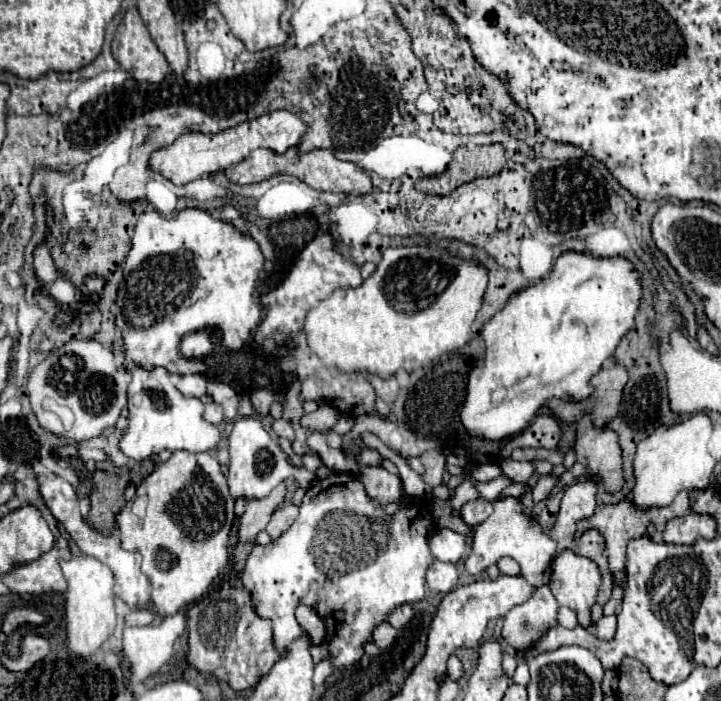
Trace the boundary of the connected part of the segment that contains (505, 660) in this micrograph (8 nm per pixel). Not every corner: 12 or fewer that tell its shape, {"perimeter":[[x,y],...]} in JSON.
{"perimeter":[[506,648],[502,656],[502,670],[512,678],[516,664],[514,652]]}

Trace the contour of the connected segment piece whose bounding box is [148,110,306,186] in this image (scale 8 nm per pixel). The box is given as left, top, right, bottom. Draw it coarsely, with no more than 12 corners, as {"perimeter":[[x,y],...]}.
{"perimeter":[[276,110],[220,134],[190,132],[148,166],[176,186],[256,148],[284,154],[306,124]]}

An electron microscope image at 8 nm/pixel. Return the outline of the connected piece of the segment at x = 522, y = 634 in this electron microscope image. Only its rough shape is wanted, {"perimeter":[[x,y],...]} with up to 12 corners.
{"perimeter":[[548,586],[504,616],[502,638],[516,650],[556,626],[558,602]]}

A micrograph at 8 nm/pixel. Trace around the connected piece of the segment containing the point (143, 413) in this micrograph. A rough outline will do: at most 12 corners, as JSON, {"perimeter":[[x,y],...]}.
{"perimeter":[[164,368],[132,370],[120,450],[212,452],[220,428],[202,418]]}

